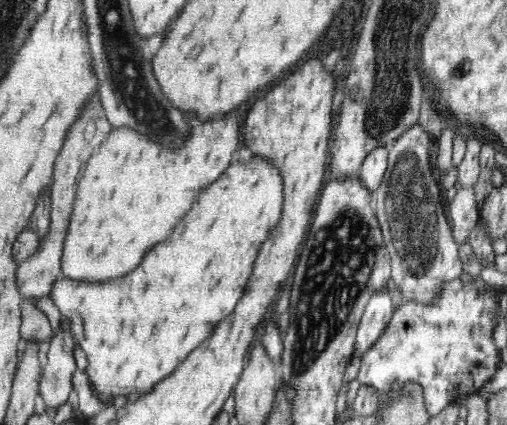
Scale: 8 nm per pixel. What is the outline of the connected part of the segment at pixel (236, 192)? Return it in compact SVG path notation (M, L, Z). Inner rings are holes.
M251 157L246 162L230 162L228 170L210 186L206 186L200 194L198 194L198 202L192 205L192 208L179 220L176 226L171 230L170 238L158 243L149 252L142 257L142 262L138 264L134 270L128 272L127 275L121 276L120 279L110 279L109 282L102 283L86 283L68 279L60 275L53 284L49 297L55 302L59 308L61 316L74 335L74 340L80 345L80 348L86 353L86 378L90 379L90 388L92 391L98 392L104 400L108 400L110 396L114 396L114 400L120 400L118 408L124 404L124 394L136 394L136 398L140 394L149 394L158 383L162 382L166 377L173 374L177 370L177 366L185 360L185 358L195 348L198 348L206 339L209 339L214 332L217 324L231 312L238 304L248 280L256 256L262 247L262 242L270 236L270 230L278 224L279 217L282 216L282 175L278 171L278 167L274 167L274 163L270 163L268 159L254 159Z

